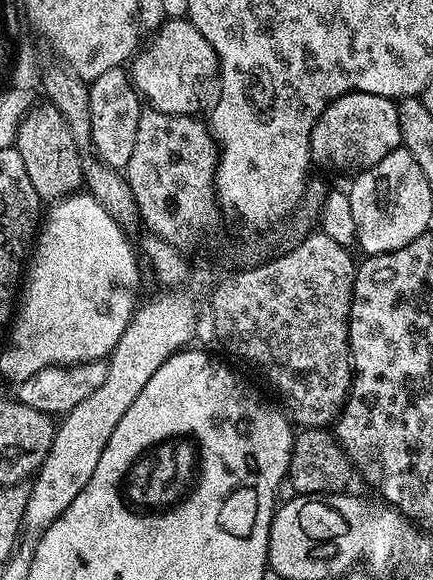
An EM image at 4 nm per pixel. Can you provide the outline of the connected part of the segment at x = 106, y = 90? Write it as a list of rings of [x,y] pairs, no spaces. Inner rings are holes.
[[[124,68],[103,71],[103,75],[89,85],[89,106],[92,148],[97,149],[96,156],[112,169],[124,170],[135,147],[135,135],[143,112],[142,98],[133,87],[130,74]]]

